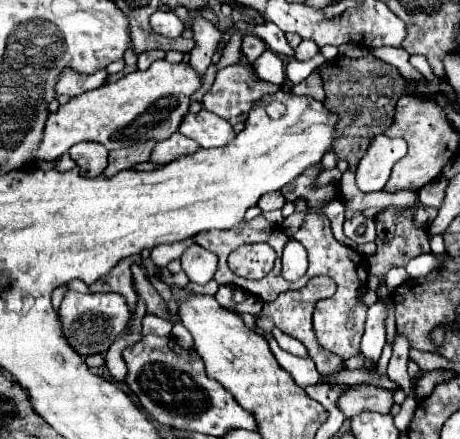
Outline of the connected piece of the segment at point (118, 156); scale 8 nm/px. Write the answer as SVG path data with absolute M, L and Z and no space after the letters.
M144 142L144 146L128 146L128 148L112 150L104 176L114 176L116 172L132 168L134 164L148 162L152 148L154 148L154 142Z

